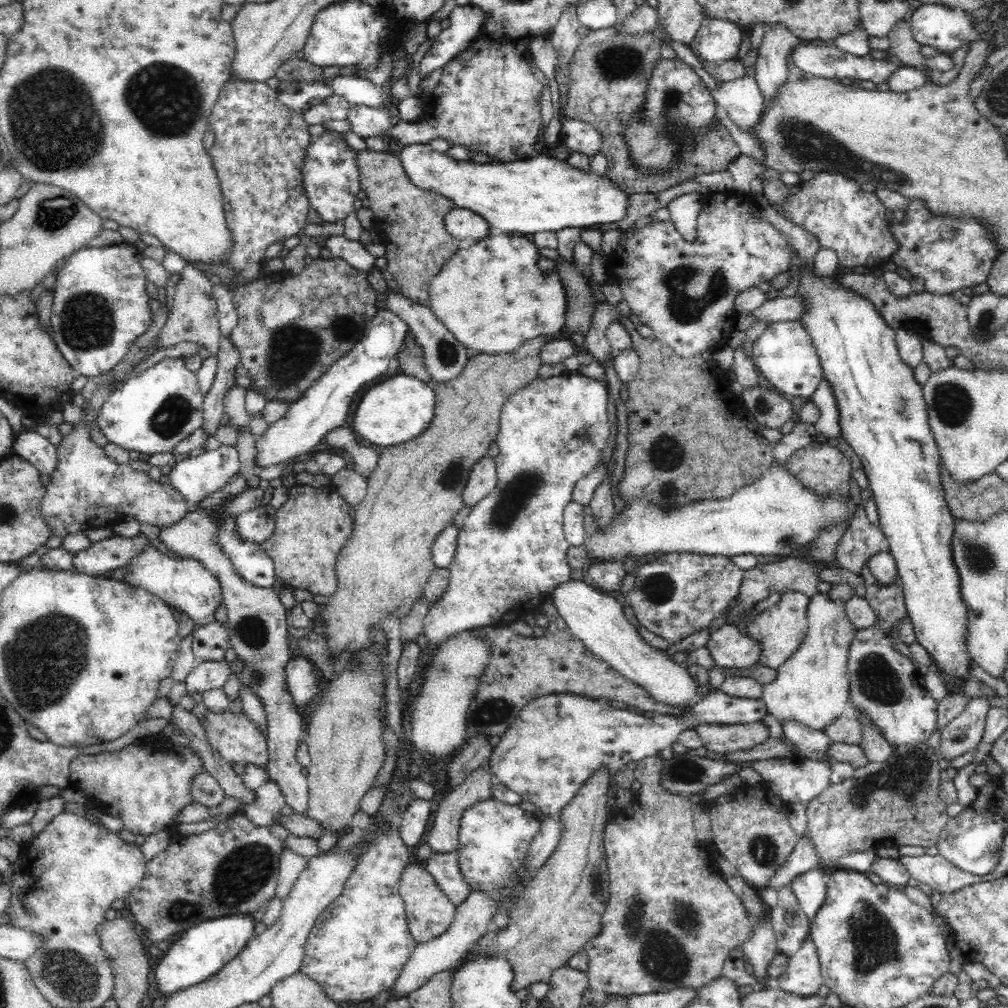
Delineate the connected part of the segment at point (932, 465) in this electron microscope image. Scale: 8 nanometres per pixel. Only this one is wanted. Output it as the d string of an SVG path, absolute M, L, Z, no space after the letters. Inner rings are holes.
M804 268L806 274L802 276L802 288L800 288L800 296L804 298L804 304L806 304L806 312L804 316L800 316L800 324L806 328L806 332L812 336L814 340L814 348L820 356L820 364L822 364L822 370L824 370L824 380L830 380L832 382L832 388L834 388L834 396L836 396L836 402L838 402L838 410L840 410L840 428L842 428L842 438L852 446L852 450L858 454L858 458L862 460L864 464L864 470L866 470L866 476L868 476L868 484L870 484L870 490L876 498L876 506L878 506L878 516L880 516L880 528L890 544L890 554L894 556L896 564L898 564L898 572L900 572L900 580L902 580L902 588L904 588L904 598L906 598L906 608L908 608L908 616L910 616L910 624L912 624L912 630L914 630L914 636L916 636L916 642L928 652L932 664L936 666L944 686L950 688L950 696L964 696L962 690L956 690L956 686L962 686L962 684L968 684L972 680L972 656L968 654L968 628L970 628L970 610L966 606L966 602L962 600L962 578L958 574L958 568L954 564L954 528L956 528L956 518L946 502L946 494L944 494L944 486L942 486L942 480L940 480L940 470L942 470L942 456L940 456L940 450L938 450L938 442L934 438L934 432L932 432L932 426L930 426L930 416L928 416L928 408L926 408L926 400L924 400L924 388L916 384L914 380L914 374L912 374L912 368L906 366L900 356L898 356L898 350L896 350L896 342L894 342L894 330L880 318L878 310L874 308L874 304L870 304L866 298L854 294L854 292L848 292L844 290L840 284L834 284L830 278L818 278L812 274L812 270Z

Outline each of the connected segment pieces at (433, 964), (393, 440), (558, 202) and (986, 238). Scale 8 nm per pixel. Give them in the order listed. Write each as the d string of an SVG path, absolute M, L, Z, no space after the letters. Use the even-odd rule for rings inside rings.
M472 892L458 908L456 908L456 916L454 922L450 924L450 928L438 936L432 942L424 942L418 944L416 950L410 954L406 966L402 968L400 976L396 978L396 984L390 988L390 998L408 998L408 994L412 994L414 990L422 988L432 976L436 976L438 972L450 970L454 964L458 964L466 954L468 948L472 948L472 944L478 944L478 940L492 930L492 916L496 914L496 896L488 896L486 892Z
M396 374L364 392L354 410L352 426L356 436L362 436L364 440L380 448L392 448L418 438L430 426L434 410L436 410L436 394L430 384L414 376Z
M410 144L402 148L398 158L414 186L436 192L456 208L484 216L502 234L534 236L536 232L560 232L564 228L600 228L606 222L620 222L628 208L628 196L612 180L598 178L594 172L580 172L548 154L506 164L478 164L454 160L448 152L436 152L428 144Z
M912 202L910 204L910 210L906 212L906 222L900 224L898 220L894 224L890 224L890 232L894 236L894 240L898 242L898 248L896 252L892 252L890 260L896 264L896 266L904 266L910 270L910 274L914 278L920 278L926 286L926 292L932 292L932 294L942 294L942 296L958 296L960 294L960 288L964 286L970 286L974 288L976 284L984 284L990 276L990 270L996 262L996 258L1000 256L998 254L998 246L994 246L992 242L992 236L982 228L982 224L974 218L950 218L950 216L932 216L928 212L928 208L920 202Z

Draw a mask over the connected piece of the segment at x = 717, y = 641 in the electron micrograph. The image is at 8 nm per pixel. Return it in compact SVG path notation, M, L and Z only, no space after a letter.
M728 626L720 634L712 634L706 644L716 668L736 668L742 674L744 668L756 668L762 656L762 644L742 630Z

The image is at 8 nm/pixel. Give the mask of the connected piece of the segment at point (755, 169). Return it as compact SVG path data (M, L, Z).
M740 152L736 156L736 160L730 160L728 162L728 172L732 176L732 186L730 188L736 190L736 192L748 194L752 180L766 176L766 170L768 170L768 164L766 162L754 160L752 156Z

